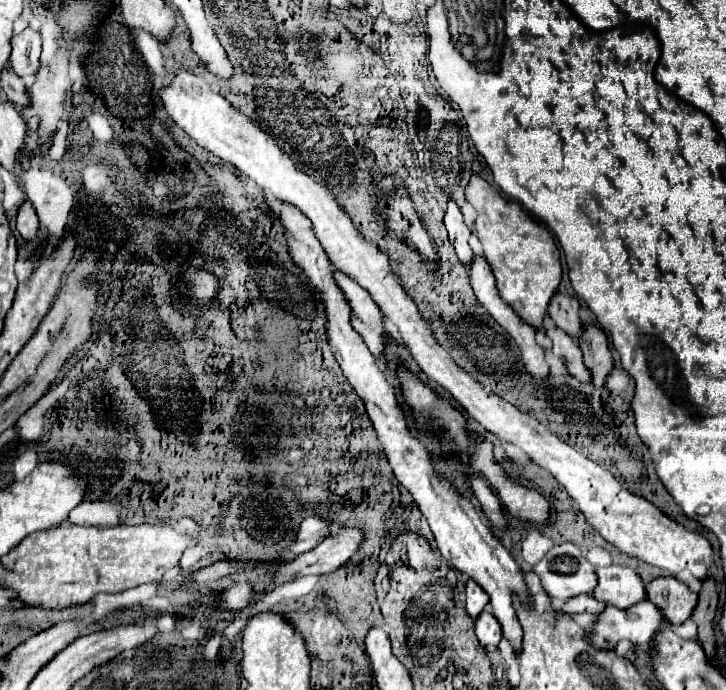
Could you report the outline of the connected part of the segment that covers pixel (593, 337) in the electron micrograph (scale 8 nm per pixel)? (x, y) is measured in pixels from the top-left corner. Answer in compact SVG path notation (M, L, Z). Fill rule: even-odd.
M586 325L584 333L580 337L580 349L584 353L584 363L592 371L596 387L604 385L604 381L608 379L608 375L614 367L614 359L612 359L612 353L610 353L606 341L608 339L606 339L604 331L596 329L594 325Z

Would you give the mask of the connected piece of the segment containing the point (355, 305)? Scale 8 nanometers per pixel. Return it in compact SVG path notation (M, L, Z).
M334 269L334 281L338 283L338 289L346 295L346 301L350 305L350 325L358 331L358 335L364 339L368 349L378 355L384 351L384 325L380 317L378 305L372 301L370 293L364 287L358 287L354 279L348 275L342 275L342 271Z

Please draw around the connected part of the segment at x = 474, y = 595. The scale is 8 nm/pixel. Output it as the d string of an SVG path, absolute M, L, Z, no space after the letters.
M472 579L466 583L466 611L470 617L478 617L488 603L488 595Z

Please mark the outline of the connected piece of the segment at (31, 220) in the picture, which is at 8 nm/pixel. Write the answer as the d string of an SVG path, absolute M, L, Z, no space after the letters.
M24 199L24 203L18 209L18 217L16 217L16 227L20 231L20 235L24 237L24 241L34 241L40 227L38 227L38 215L32 207L32 203L28 199Z

